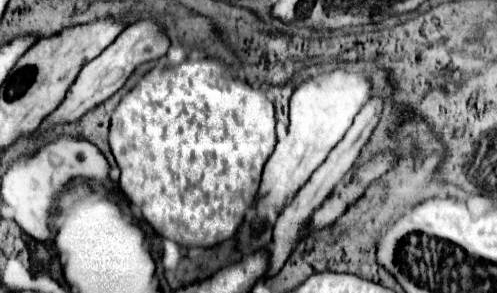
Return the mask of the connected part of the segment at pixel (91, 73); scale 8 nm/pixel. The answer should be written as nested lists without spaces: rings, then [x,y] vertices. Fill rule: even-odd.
[[[140,20],[132,26],[128,26],[118,38],[116,42],[112,42],[100,56],[96,56],[88,66],[84,66],[78,74],[78,78],[74,80],[72,88],[66,92],[64,100],[60,102],[60,108],[56,108],[54,112],[50,112],[46,116],[46,120],[40,124],[38,132],[48,132],[58,124],[70,124],[80,120],[84,114],[88,114],[90,110],[94,110],[96,106],[100,106],[102,102],[106,102],[112,94],[116,94],[128,80],[128,76],[144,62],[150,60],[158,60],[168,52],[168,38],[164,34],[164,30],[160,26],[156,26],[152,20]]]

